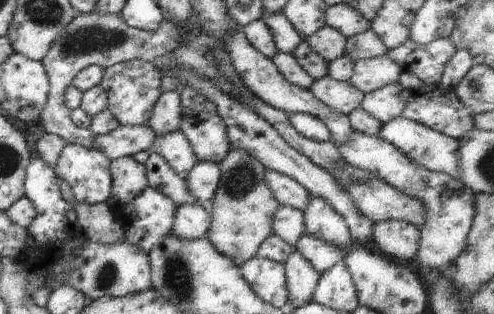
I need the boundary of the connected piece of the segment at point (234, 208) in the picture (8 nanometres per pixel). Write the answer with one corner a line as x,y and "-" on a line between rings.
233,148
221,162
221,179
216,196
208,204
211,225
208,237
221,253
240,265
256,256
259,246
272,234
275,212
280,203
268,186
266,167
244,149

